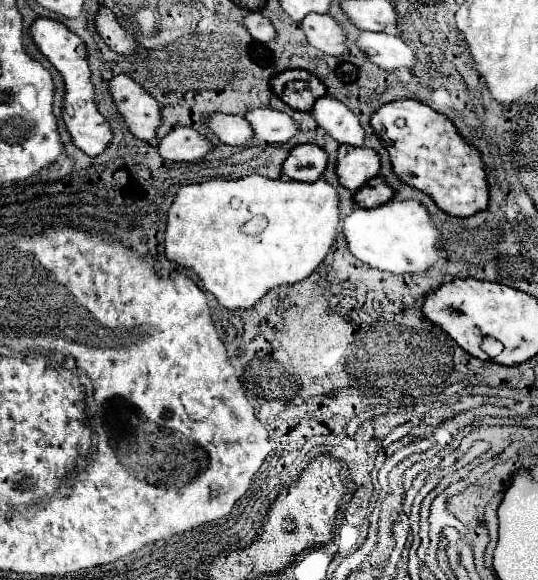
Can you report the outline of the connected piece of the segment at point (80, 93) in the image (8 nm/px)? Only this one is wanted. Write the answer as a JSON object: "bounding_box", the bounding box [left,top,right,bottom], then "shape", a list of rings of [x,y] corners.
{"bounding_box":[30,19,112,157],"shape":[[[36,19],[30,27],[30,37],[38,51],[60,71],[64,81],[64,107],[62,107],[62,119],[66,125],[66,131],[72,137],[72,143],[84,151],[90,157],[100,155],[106,145],[112,139],[112,131],[108,121],[98,113],[94,103],[94,89],[90,83],[90,69],[86,61],[86,53],[82,51],[82,41],[78,35],[68,31],[62,23],[52,19]]]}

